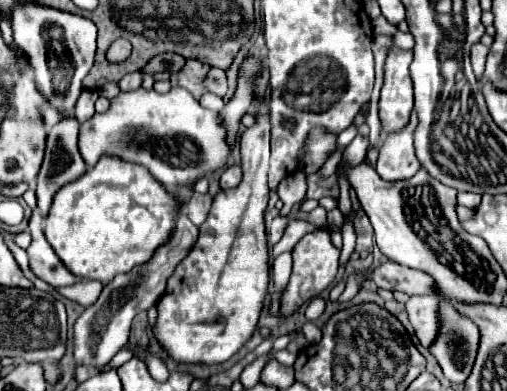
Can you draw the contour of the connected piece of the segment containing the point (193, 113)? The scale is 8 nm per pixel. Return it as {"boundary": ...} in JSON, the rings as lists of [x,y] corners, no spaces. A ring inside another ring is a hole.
{"boundary":[[[141,86],[139,90],[119,92],[119,96],[111,100],[111,106],[105,114],[93,114],[87,122],[81,124],[79,152],[89,168],[93,168],[101,156],[117,156],[125,162],[145,166],[157,182],[161,182],[167,188],[173,188],[177,184],[195,182],[197,178],[207,176],[217,168],[223,168],[229,156],[229,148],[223,142],[223,138],[225,130],[219,126],[217,112],[203,108],[185,88],[173,86],[167,94],[159,94]]]}

